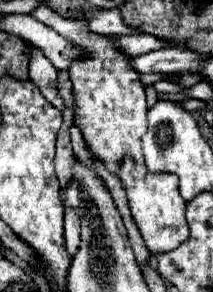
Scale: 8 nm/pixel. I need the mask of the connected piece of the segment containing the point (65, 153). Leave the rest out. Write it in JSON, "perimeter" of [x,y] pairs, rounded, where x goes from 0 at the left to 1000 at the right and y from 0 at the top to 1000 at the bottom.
{"perimeter":[[[300,390],[300,425],[291,425],[291,452],[272,459],[263,497],[263,603],[282,637],[300,644],[319,630],[319,616],[338,610],[343,514],[329,486],[319,438],[329,438],[338,411],[319,411],[319,390]]]}

